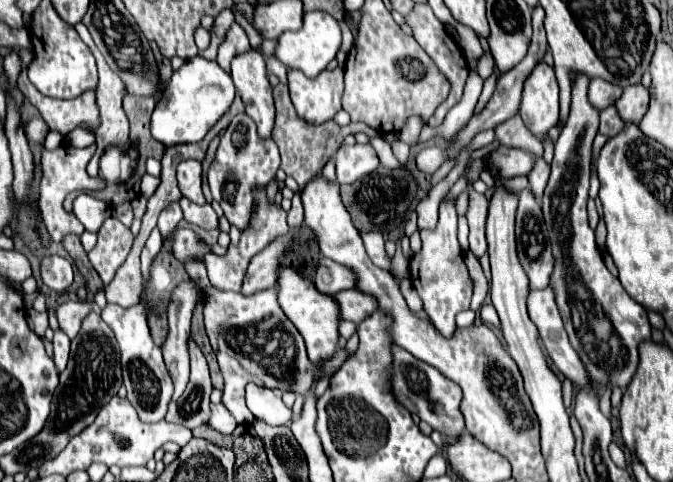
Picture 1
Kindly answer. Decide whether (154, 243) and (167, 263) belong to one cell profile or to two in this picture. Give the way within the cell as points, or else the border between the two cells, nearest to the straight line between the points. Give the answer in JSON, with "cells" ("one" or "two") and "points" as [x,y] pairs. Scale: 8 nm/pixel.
{"cells":"two","points":[[146,287],[149,283],[150,271],[151,266],[153,265],[153,260],[155,260],[157,254],[159,254],[159,252],[161,251],[164,241]]}

